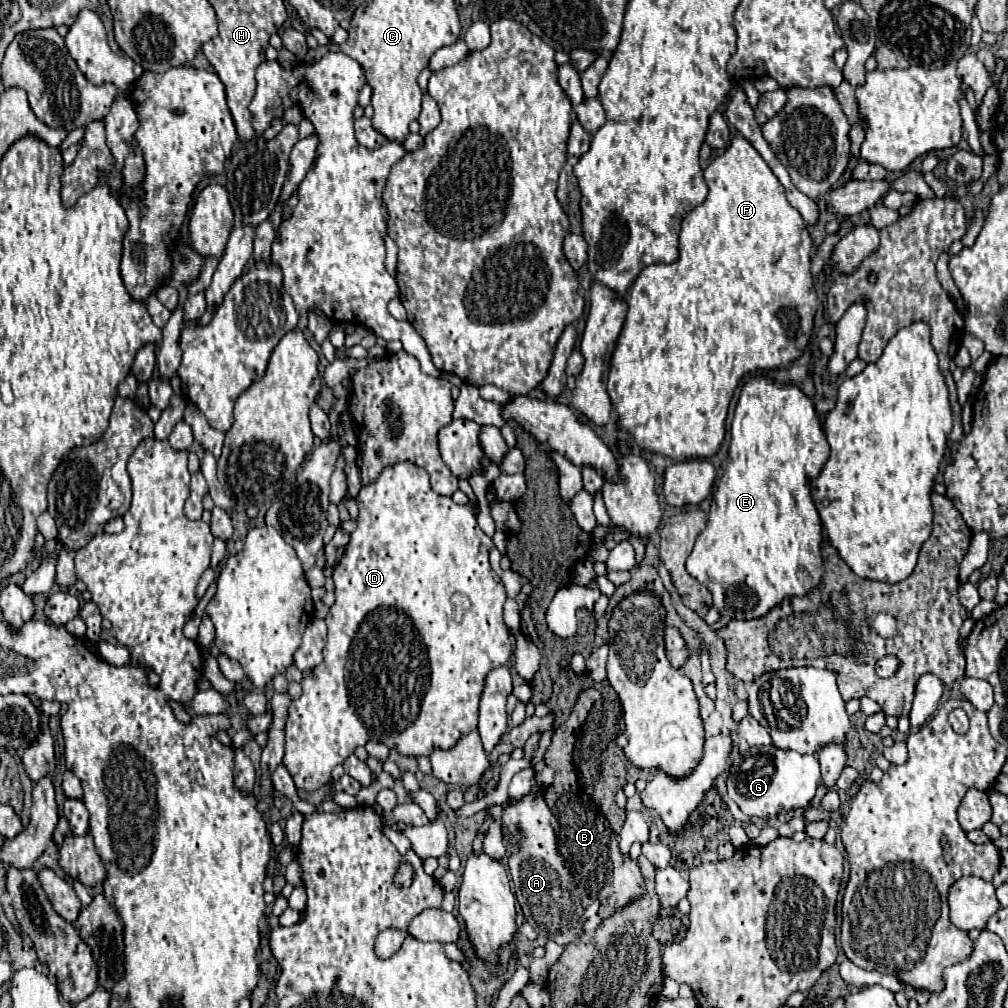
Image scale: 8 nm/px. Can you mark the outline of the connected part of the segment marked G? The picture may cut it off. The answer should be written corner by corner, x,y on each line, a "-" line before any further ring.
752,746
742,752
730,768
728,796
738,808
756,818
774,818
782,810
806,808
820,784
818,758
812,754
798,754
792,750
778,750
774,746

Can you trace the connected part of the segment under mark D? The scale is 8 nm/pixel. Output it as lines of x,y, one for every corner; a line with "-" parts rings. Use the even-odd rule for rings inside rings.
398,462
398,464
386,466
374,484
364,486
360,490
360,494
356,496
356,504
360,510
358,526
350,536
350,544
346,546
342,560
332,570
336,602
330,608
330,614
326,618
328,640
324,646
324,660
322,664
314,666
308,676
304,676
302,696
290,704
290,714
286,718
286,750
284,750
282,766
290,772
296,788
306,790
306,792
312,792
312,790
318,790
330,784
332,768
342,764
344,758
348,758
354,752
354,748
364,746
368,740
382,742
388,748
394,748
398,754
414,756
414,758
430,756
430,752
436,748
440,750
452,748
464,734
474,730
478,724
478,702
480,702
488,672
498,666
506,666
512,656
510,632
502,620
502,606
506,602
506,590
504,590
500,576
492,570
488,562
488,552
492,550
494,542
478,528
476,514
470,506
460,506
452,502
452,498
436,494
430,488
426,470
422,470
420,466
414,466
412,462

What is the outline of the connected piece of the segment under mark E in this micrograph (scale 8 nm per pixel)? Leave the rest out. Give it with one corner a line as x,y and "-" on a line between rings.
762,376
752,378
750,382
744,384
742,392
740,392
740,400
736,404
736,412
734,412
734,420
732,420
732,442
730,442
730,454
728,454
728,464
726,470
714,490
712,496
712,506
710,506
710,514
708,514
708,524
706,528
700,532
694,550
686,562
686,570
690,576
694,576
700,584
704,584
714,600
714,608
720,612
720,620
728,622
728,620
754,620
754,618
762,618
766,616
774,606
778,606
778,602
782,602
784,598
792,598
792,596
806,596
810,590
814,590
824,574
824,564
822,564
822,554
820,554
820,544
822,544
822,524
820,524
820,516
816,512
816,504
812,500
810,494
810,482
812,478
816,478
824,466
824,462
828,460
830,448
828,442
824,438
822,426
816,418
814,412
814,404
812,400
794,384
788,386
780,386
776,382
770,382

